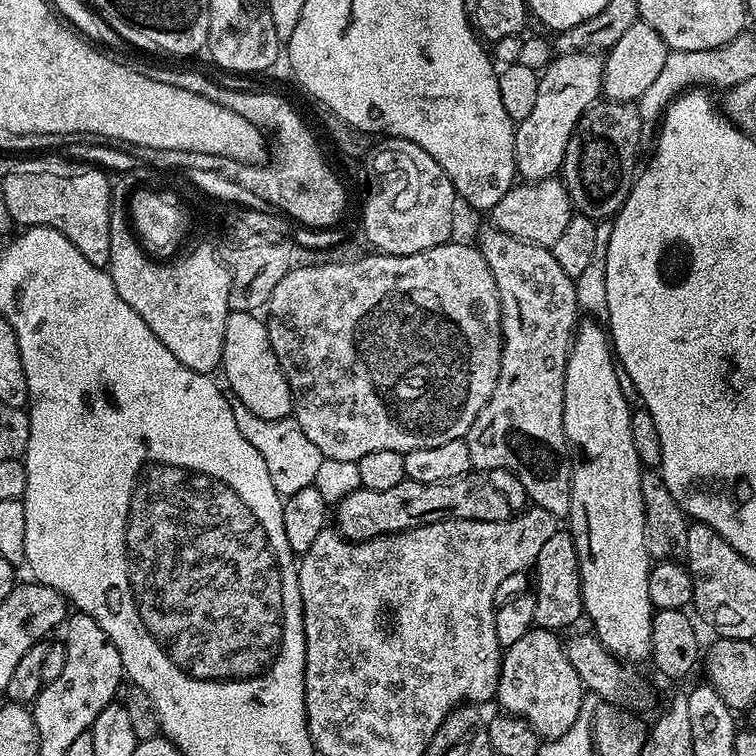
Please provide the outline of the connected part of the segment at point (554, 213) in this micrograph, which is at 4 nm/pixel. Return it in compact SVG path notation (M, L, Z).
M560 178L517 183L509 192L502 194L498 206L490 210L491 223L499 232L543 248L551 248L554 242L558 242L573 214L572 199L568 197L568 190Z

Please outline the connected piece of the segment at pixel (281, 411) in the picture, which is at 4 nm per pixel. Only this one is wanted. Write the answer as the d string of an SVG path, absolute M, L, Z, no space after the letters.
M229 311L220 359L225 380L223 383L227 391L237 396L246 410L258 414L258 418L286 420L292 416L290 382L286 382L286 374L282 374L282 366L274 354L274 346L270 346L268 325L258 317L256 312Z

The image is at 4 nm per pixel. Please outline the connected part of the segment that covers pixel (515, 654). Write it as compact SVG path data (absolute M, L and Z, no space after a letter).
M533 627L501 655L496 702L509 715L527 721L538 736L556 739L566 734L584 707L586 689L571 665L565 643L553 629Z

